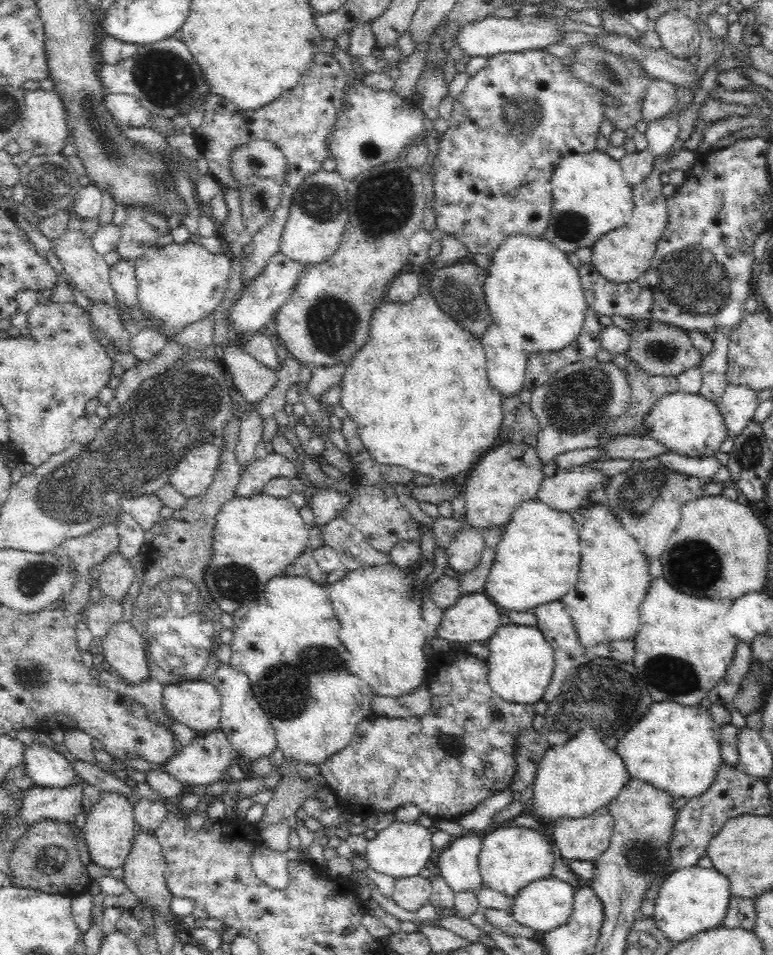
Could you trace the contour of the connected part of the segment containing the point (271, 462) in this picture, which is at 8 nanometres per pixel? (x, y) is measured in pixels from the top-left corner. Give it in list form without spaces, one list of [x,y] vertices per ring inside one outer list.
[[[269,453],[264,459],[255,459],[246,466],[240,476],[237,497],[252,497],[263,493],[264,486],[274,478],[288,480],[298,477],[296,461],[290,461],[278,453]]]

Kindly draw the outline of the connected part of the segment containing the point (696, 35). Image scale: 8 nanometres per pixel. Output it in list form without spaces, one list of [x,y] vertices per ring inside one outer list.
[[[670,9],[655,20],[655,26],[662,47],[672,57],[687,59],[698,54],[701,37],[696,21],[677,9]]]

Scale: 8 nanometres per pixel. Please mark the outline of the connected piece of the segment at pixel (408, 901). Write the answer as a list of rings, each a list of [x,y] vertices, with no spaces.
[[[416,875],[397,879],[390,897],[394,899],[394,902],[400,908],[414,912],[428,903],[432,891],[433,884],[431,879]]]

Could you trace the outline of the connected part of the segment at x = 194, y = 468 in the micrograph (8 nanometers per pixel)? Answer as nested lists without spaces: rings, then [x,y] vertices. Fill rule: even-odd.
[[[202,443],[180,460],[172,476],[170,485],[186,499],[193,499],[208,492],[220,466],[221,448],[214,444]]]

